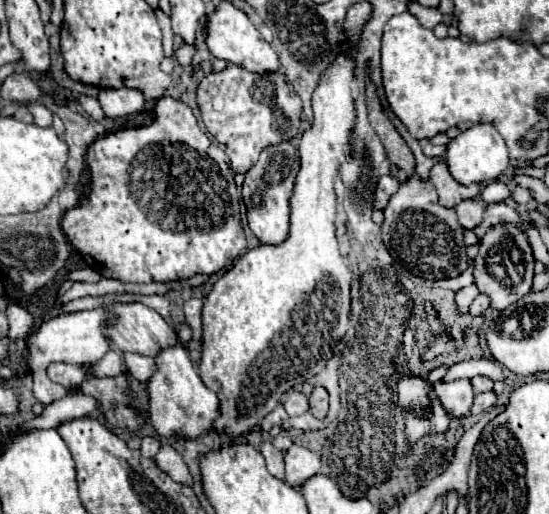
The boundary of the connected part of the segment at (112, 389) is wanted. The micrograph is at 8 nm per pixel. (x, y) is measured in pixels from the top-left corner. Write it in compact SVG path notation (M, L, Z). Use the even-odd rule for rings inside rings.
M126 375L96 379L88 377L82 383L82 393L88 393L98 399L106 419L116 423L118 427L126 427L128 431L136 431L140 427L140 419L136 411L128 405L130 397L126 395Z

